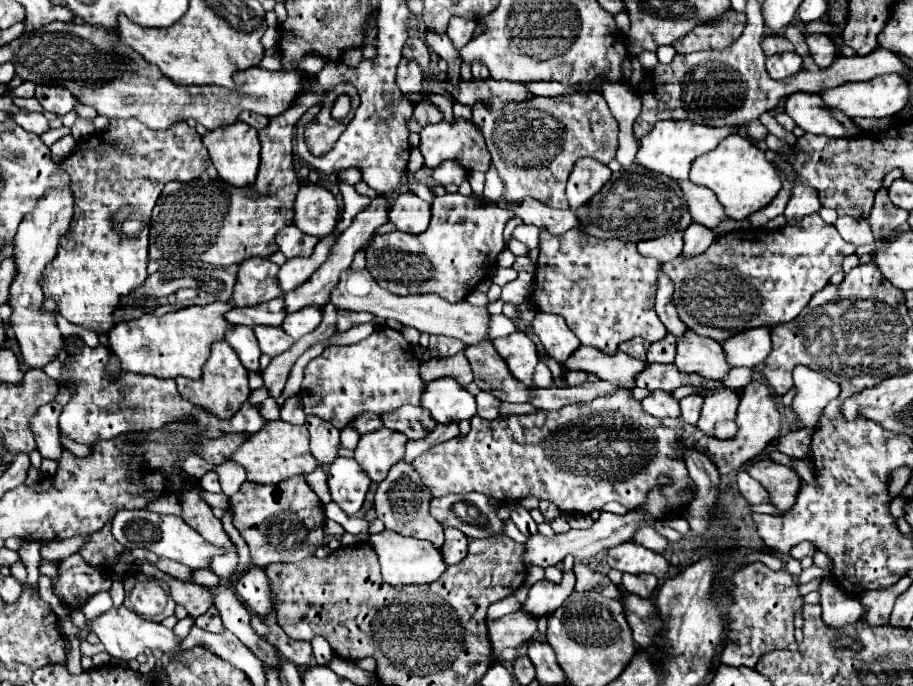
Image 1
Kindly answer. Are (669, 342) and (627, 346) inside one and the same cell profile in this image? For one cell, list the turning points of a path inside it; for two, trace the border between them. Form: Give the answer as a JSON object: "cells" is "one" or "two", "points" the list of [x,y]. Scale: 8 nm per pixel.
{"cells":"two","points":[[646,360],[647,352],[650,348],[651,343]]}

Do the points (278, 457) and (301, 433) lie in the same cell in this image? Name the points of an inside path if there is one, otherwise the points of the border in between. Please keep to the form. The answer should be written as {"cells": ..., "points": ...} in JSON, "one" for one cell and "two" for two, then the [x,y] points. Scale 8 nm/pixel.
{"cells":"one","points":[[285,440]]}

